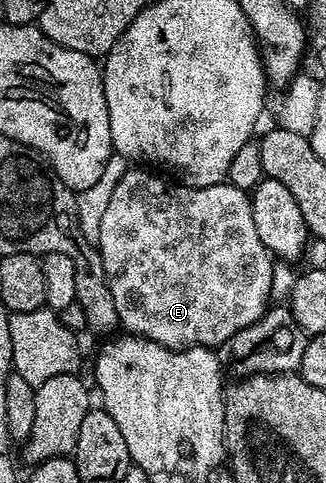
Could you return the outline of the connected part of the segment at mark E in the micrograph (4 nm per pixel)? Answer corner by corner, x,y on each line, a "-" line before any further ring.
129,168
125,175
115,184
115,192
111,192
111,200
103,215
103,221
99,224
99,240
96,247
101,251
103,268
107,272
107,280
111,288
111,297
115,300
115,312
117,321
128,333
151,340
160,346
166,346
172,350
189,350
192,346
208,346
216,348
221,346
235,332
255,324
262,318
271,302
273,293
273,268
274,255
259,240
259,231
255,229
255,216
251,212
252,197
246,191
235,188
228,180
214,186
187,186
180,181
168,182
165,178
156,178
149,168

